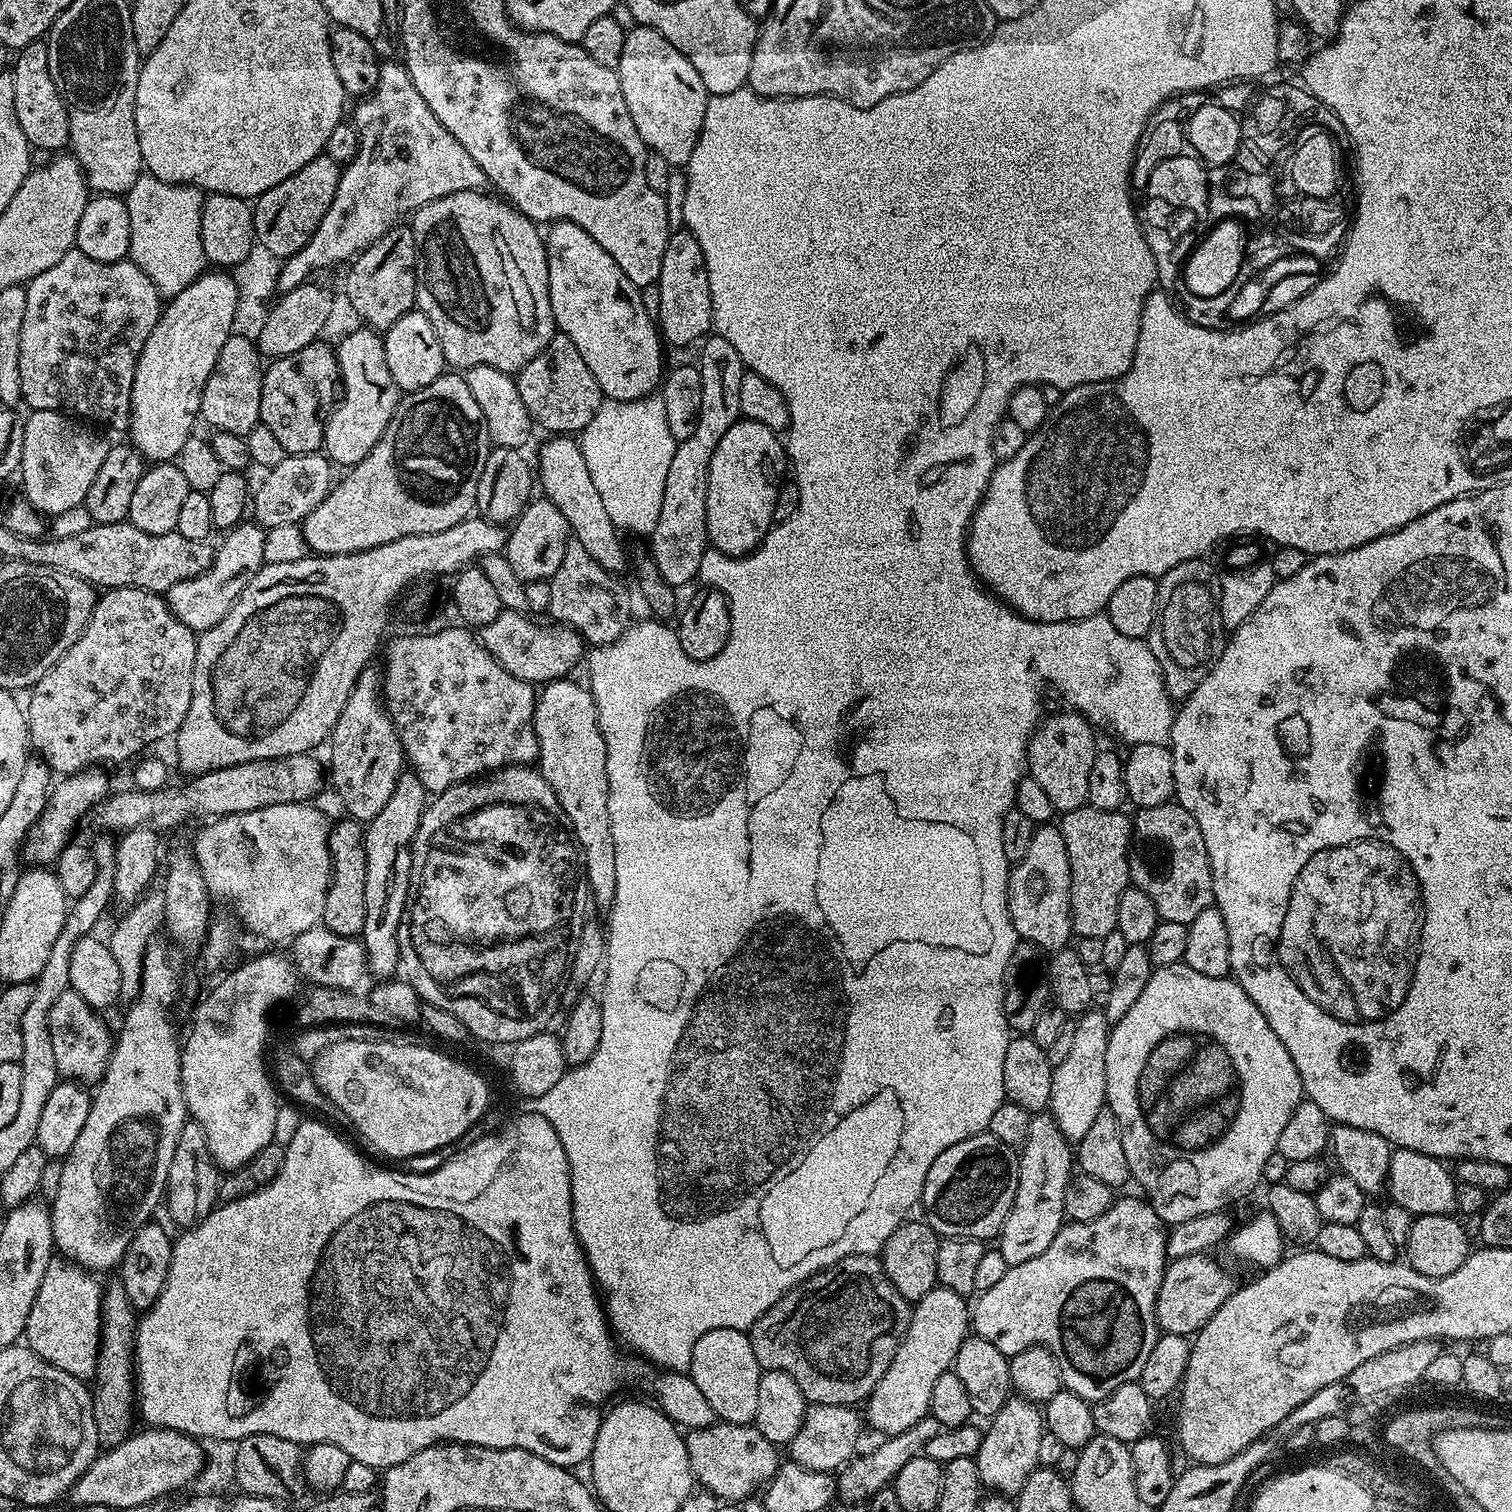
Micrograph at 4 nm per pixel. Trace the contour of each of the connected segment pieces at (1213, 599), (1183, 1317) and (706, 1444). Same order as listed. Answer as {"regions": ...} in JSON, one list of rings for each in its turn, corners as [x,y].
{"regions":[[[[1201,558],[1198,560],[1187,560],[1182,562],[1178,566],[1174,566],[1169,572],[1159,577],[1158,580],[1158,602],[1156,603],[1156,621],[1152,627],[1151,632],[1146,637],[1146,643],[1148,649],[1154,654],[1154,658],[1158,658],[1158,666],[1162,670],[1164,675],[1164,685],[1168,690],[1169,696],[1172,697],[1173,701],[1182,702],[1191,692],[1198,686],[1198,682],[1202,682],[1202,678],[1206,678],[1206,674],[1212,667],[1218,662],[1218,658],[1222,654],[1226,643],[1226,629],[1222,618],[1220,617],[1220,577],[1221,573],[1216,572],[1216,568],[1212,564],[1207,564],[1207,559]]],[[[1196,1253],[1189,1257],[1178,1257],[1169,1263],[1156,1299],[1156,1324],[1161,1333],[1195,1337],[1236,1291],[1237,1281],[1232,1281],[1231,1274],[1210,1257],[1212,1256],[1205,1253]]],[[[717,1422],[705,1428],[693,1428],[684,1441],[695,1483],[705,1492],[724,1500],[744,1500],[761,1491],[781,1466],[777,1445],[772,1444],[752,1424]]]]}

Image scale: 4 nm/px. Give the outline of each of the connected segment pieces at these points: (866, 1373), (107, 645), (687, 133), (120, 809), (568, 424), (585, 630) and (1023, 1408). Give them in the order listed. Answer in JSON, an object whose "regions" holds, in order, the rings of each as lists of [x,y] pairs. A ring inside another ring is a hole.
{"regions":[[[[875,1255],[847,1256],[792,1288],[750,1329],[754,1355],[761,1369],[784,1371],[794,1378],[807,1403],[856,1406],[867,1401],[882,1374],[890,1370],[896,1348],[904,1341],[912,1321],[912,1308],[890,1282],[883,1264]]],[[[109,588],[97,599],[94,610],[82,630],[82,634],[68,647],[66,654],[58,658],[58,662],[37,684],[30,689],[28,704],[26,703],[26,719],[28,722],[28,738],[33,749],[36,748],[38,756],[49,765],[53,773],[71,774],[83,772],[85,768],[108,766],[104,764],[120,764],[123,760],[139,757],[147,744],[156,744],[159,740],[175,737],[180,729],[182,718],[186,716],[186,710],[190,708],[190,694],[194,682],[194,654],[198,636],[182,622],[170,610],[167,599],[161,593],[142,590],[141,588]]],[[[637,26],[627,29],[618,71],[626,110],[630,110],[645,148],[662,157],[669,166],[687,165],[700,137],[709,98],[698,70],[662,34]]],[[[290,755],[280,760],[255,760],[235,764],[230,768],[215,768],[191,777],[189,784],[177,788],[165,786],[153,792],[131,790],[113,791],[107,800],[96,805],[90,820],[108,834],[123,834],[151,826],[157,830],[176,828],[187,816],[217,816],[246,813],[276,804],[305,803],[311,801],[322,786],[322,768],[313,755]]],[[[563,334],[553,335],[552,341],[541,350],[522,370],[515,373],[518,394],[526,405],[533,425],[542,427],[548,434],[579,434],[594,418],[602,403],[602,393],[590,366],[582,362],[578,346]]],[[[569,542],[566,555],[562,558],[562,566],[552,579],[550,586],[550,606],[547,615],[557,625],[570,627],[582,636],[589,645],[603,646],[614,642],[630,627],[632,616],[632,600],[628,597],[628,588],[620,581],[619,575],[607,572],[585,548],[578,543]]],[[[1019,1394],[1009,1395],[1008,1401],[991,1417],[984,1433],[982,1446],[975,1454],[981,1485],[996,1494],[1016,1497],[1026,1486],[1026,1478],[1040,1464],[1038,1449],[1046,1431],[1044,1413],[1033,1401]]]]}

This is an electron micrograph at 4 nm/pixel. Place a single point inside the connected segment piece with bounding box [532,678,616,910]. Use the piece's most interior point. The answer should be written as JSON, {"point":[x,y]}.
{"point":[572,751]}

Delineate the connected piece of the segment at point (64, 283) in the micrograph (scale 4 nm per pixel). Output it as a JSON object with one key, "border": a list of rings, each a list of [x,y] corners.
{"border":[[[73,250],[62,254],[50,270],[42,270],[26,287],[26,310],[18,342],[18,378],[22,378],[23,403],[28,403],[32,410],[63,410],[93,425],[127,429],[128,417],[132,415],[130,394],[136,363],[162,311],[162,297],[154,282],[131,259],[98,262]]]}

